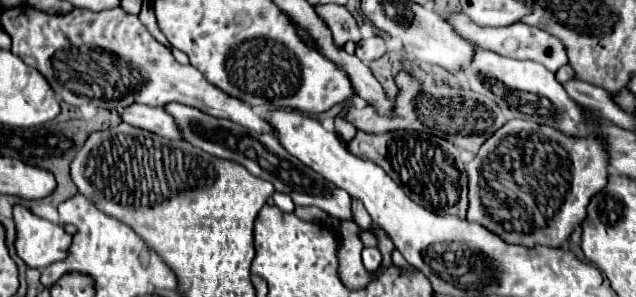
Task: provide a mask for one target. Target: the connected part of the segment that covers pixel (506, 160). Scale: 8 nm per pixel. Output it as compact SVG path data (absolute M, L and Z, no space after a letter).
M512 119L480 147L476 159L468 163L468 177L470 173L474 173L474 185L468 183L468 187L472 187L468 193L468 221L482 223L486 229L498 233L508 243L518 243L524 247L534 247L536 243L562 247L572 229L584 221L590 197L606 185L606 161L606 151L594 137L574 139L544 125L532 125L524 123L522 119Z

